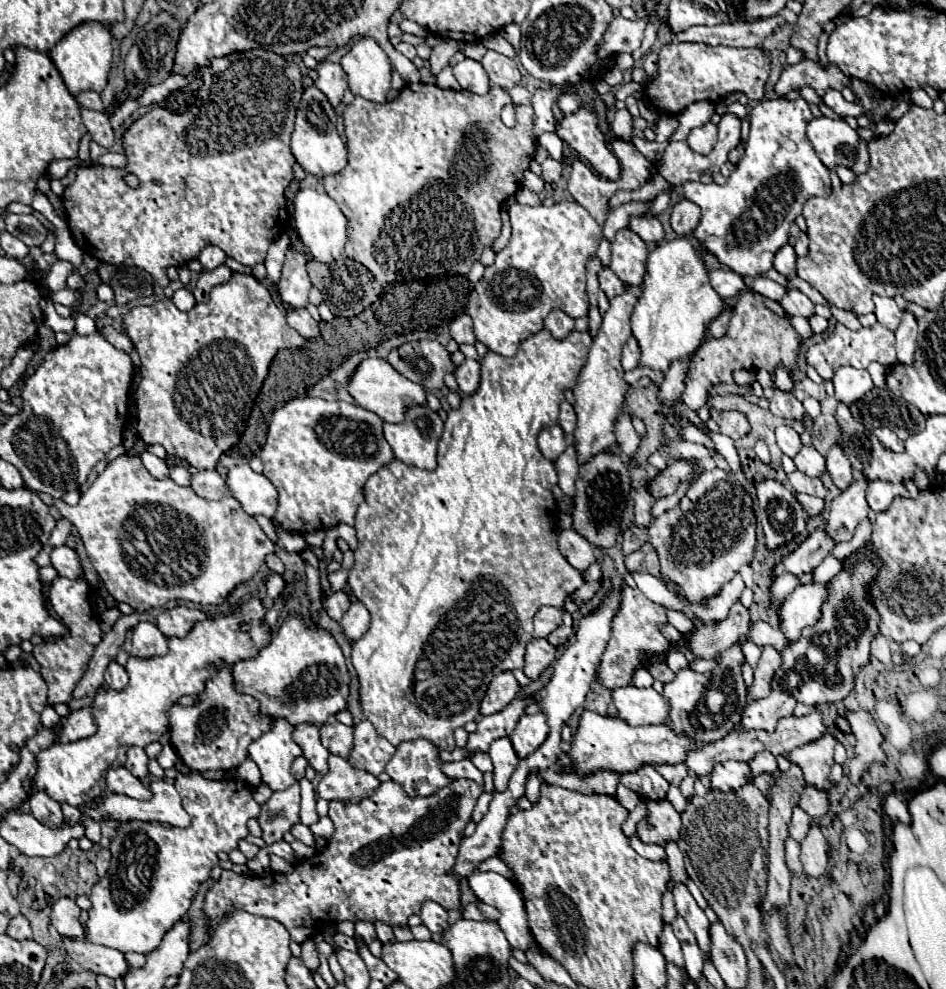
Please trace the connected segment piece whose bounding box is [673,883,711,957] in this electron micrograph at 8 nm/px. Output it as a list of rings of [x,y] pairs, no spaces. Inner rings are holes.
[[[677,883],[673,887],[673,897],[675,897],[675,905],[677,905],[677,913],[687,921],[687,925],[691,927],[691,931],[695,933],[695,939],[701,947],[701,951],[709,957],[709,947],[711,947],[711,939],[709,939],[709,919],[703,913],[703,909],[695,903],[693,895],[689,893],[689,889],[685,887],[685,883]]]

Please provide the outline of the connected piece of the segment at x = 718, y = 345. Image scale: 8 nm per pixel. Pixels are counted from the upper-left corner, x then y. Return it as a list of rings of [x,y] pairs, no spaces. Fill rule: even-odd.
[[[745,291],[739,295],[733,317],[729,321],[727,333],[719,339],[709,337],[699,349],[689,357],[689,369],[685,375],[685,389],[681,399],[695,411],[705,405],[705,395],[711,387],[719,383],[733,383],[735,369],[767,369],[775,371],[775,365],[781,361],[787,369],[797,365],[797,347],[801,345],[801,335],[787,323],[787,313],[777,301],[769,301],[755,295],[753,291]]]

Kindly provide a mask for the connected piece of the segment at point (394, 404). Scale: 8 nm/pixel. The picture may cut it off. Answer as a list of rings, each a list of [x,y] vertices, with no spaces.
[[[365,359],[357,365],[353,375],[349,377],[349,395],[355,403],[367,411],[377,413],[383,421],[401,423],[405,407],[409,405],[425,405],[425,391],[421,385],[409,381],[401,373],[397,373],[385,359]]]

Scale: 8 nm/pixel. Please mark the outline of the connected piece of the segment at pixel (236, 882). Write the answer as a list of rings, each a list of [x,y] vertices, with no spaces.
[[[453,779],[451,785],[443,787],[431,797],[409,799],[395,781],[381,783],[369,799],[361,803],[329,802],[329,817],[335,825],[333,837],[327,843],[327,851],[315,853],[303,865],[297,863],[293,873],[269,873],[263,877],[255,875],[237,875],[233,871],[223,871],[221,879],[209,889],[205,897],[205,913],[211,917],[209,931],[225,917],[231,909],[243,909],[253,915],[277,919],[285,925],[291,939],[303,943],[307,937],[319,933],[319,927],[325,923],[339,921],[371,921],[377,919],[389,925],[407,925],[409,915],[417,915],[423,901],[437,901],[445,909],[459,909],[459,887],[457,881],[449,875],[451,865],[457,857],[457,847],[461,843],[461,831],[471,821],[471,813],[483,785],[469,779]]]

